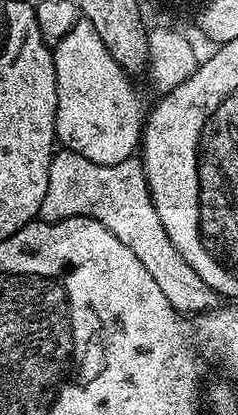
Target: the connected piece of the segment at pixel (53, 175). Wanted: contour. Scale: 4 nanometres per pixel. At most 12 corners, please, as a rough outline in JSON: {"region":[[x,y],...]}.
{"region":[[59,149],[38,216],[91,217],[177,312],[219,307],[168,238],[141,159]]}

